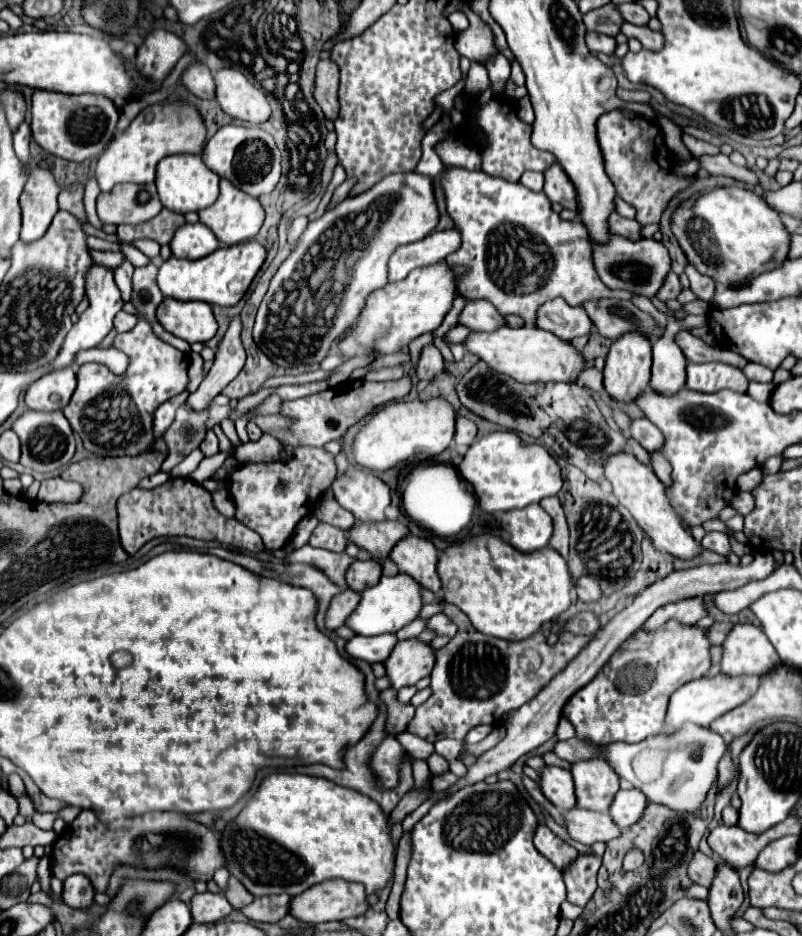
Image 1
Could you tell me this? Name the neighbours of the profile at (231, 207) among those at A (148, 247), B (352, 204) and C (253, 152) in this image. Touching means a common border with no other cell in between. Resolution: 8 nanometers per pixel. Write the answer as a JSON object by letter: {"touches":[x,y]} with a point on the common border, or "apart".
{"A":"apart","B":"apart","C":{"touches":[239,188]}}

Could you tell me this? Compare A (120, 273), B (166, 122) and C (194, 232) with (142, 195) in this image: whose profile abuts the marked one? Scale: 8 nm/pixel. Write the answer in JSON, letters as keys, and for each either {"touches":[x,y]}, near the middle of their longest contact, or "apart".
{"A":"apart","B":{"touches":[126,183]},"C":"apart"}

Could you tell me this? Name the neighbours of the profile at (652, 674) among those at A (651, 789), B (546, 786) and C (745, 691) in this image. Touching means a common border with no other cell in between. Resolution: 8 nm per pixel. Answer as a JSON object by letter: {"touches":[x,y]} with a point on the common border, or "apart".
{"A":{"touches":[633,742]},"B":"apart","C":{"touches":[669,698]}}

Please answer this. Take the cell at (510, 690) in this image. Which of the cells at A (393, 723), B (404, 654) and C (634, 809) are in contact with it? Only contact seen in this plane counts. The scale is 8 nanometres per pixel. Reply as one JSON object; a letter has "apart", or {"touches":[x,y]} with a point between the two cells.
{"A":{"touches":[411,718]},"B":{"touches":[433,662]},"C":"apart"}

